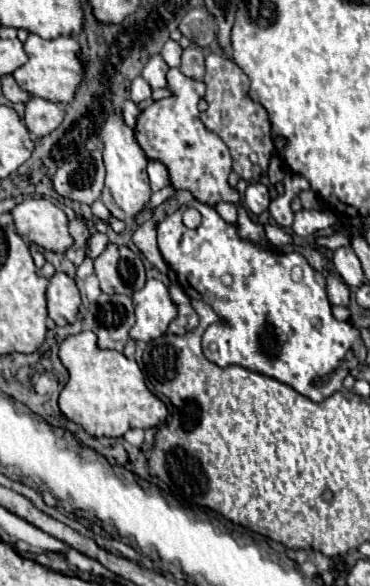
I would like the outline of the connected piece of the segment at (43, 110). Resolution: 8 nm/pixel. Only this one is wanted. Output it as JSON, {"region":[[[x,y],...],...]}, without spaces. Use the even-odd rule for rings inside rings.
{"region":[[[31,97],[25,109],[25,125],[37,137],[43,137],[55,131],[61,125],[63,117],[65,117],[65,111],[57,103],[51,103],[41,97]]]}

